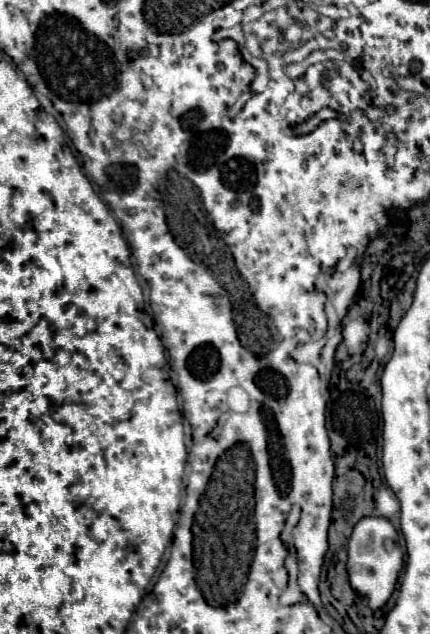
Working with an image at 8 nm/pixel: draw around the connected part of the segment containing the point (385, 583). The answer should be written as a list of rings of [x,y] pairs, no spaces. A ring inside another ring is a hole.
[[[363,517],[349,539],[349,561],[347,561],[347,571],[349,571],[349,581],[351,587],[361,597],[365,605],[369,605],[373,611],[381,609],[387,603],[394,592],[399,574],[404,568],[403,550],[397,543],[397,531],[391,525],[389,519],[383,517]],[[361,543],[371,543],[369,549],[363,549]]]

